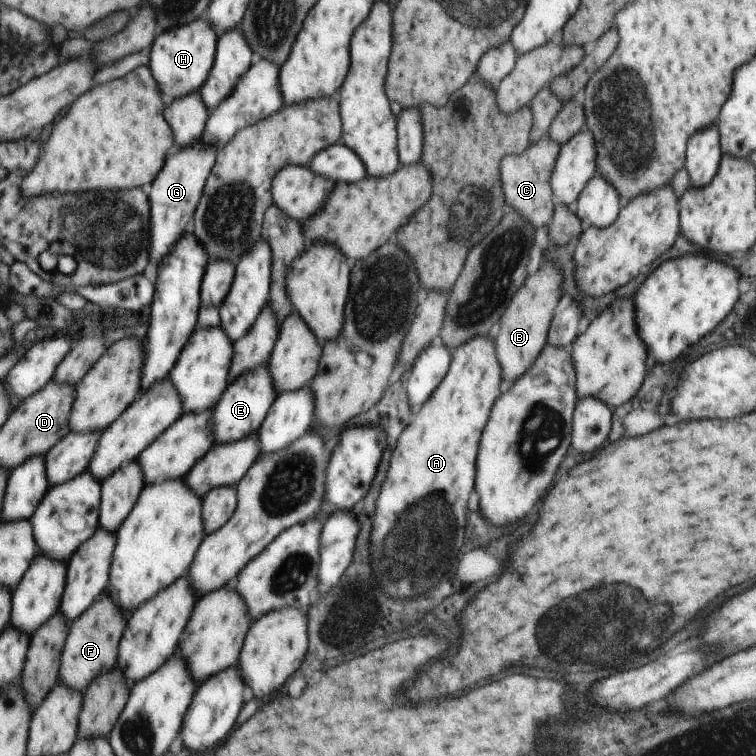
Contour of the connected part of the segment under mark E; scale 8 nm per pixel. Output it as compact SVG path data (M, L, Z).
M265 365L255 367L254 370L242 373L235 381L229 381L221 400L211 410L213 414L213 448L215 444L223 445L242 440L260 429L261 420L266 419L269 406L273 401L271 380Z

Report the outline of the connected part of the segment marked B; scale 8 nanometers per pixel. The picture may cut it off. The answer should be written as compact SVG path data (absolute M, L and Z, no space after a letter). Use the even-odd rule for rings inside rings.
M542 260L538 270L531 274L523 282L521 287L510 298L509 305L500 317L499 332L495 336L495 350L497 362L502 368L502 378L505 385L513 384L522 376L529 366L537 359L537 356L545 344L545 334L550 328L549 320L553 315L553 308L559 298L559 284L561 276L553 268L549 261Z

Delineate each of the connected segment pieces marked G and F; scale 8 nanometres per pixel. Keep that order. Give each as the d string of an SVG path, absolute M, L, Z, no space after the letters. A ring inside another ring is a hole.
M198 140L188 148L173 152L155 180L151 182L151 262L159 264L167 254L174 250L178 241L187 233L192 232L193 215L197 200L203 194L203 184L214 164L215 147L207 147Z
M103 594L101 602L95 602L79 622L69 628L69 638L61 657L60 682L73 690L85 691L99 674L113 670L119 660L119 644L123 640L123 630L127 628L125 614L115 606L115 602Z

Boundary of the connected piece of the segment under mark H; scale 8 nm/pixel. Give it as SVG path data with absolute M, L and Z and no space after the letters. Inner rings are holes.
M202 16L190 24L157 34L150 50L147 66L159 86L165 106L170 106L175 100L202 89L217 51L217 36L205 16Z

